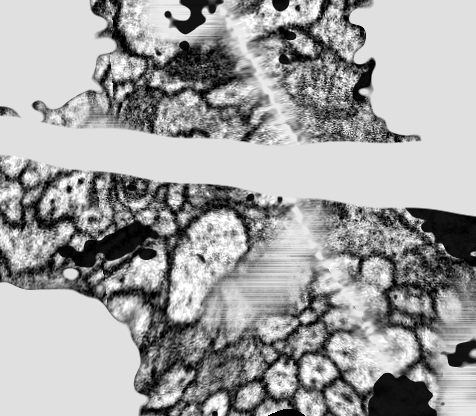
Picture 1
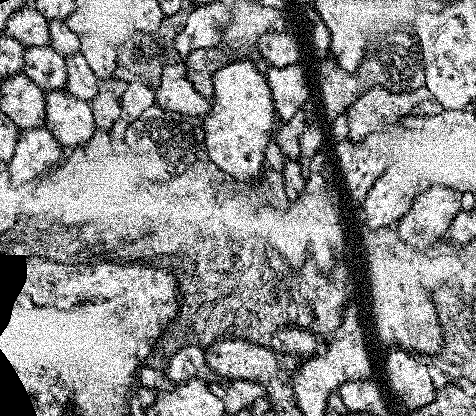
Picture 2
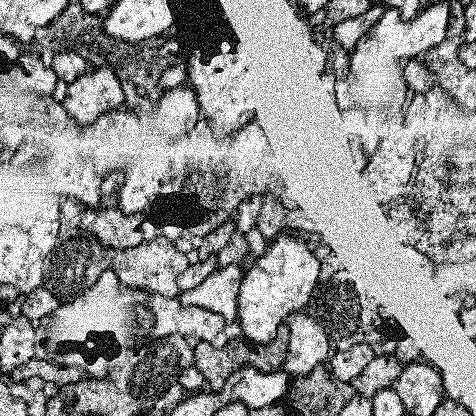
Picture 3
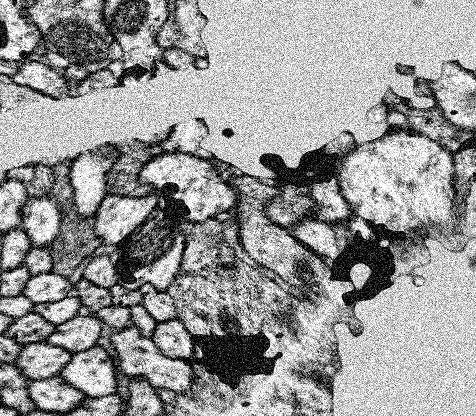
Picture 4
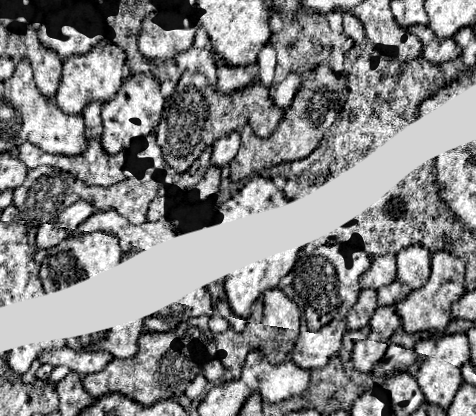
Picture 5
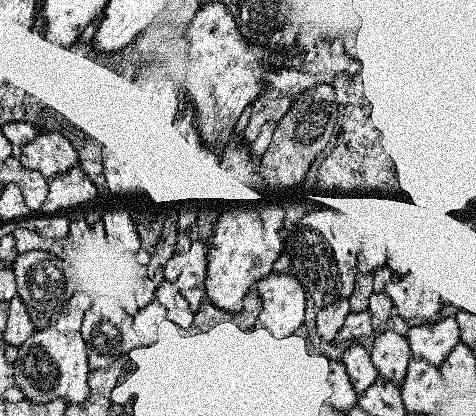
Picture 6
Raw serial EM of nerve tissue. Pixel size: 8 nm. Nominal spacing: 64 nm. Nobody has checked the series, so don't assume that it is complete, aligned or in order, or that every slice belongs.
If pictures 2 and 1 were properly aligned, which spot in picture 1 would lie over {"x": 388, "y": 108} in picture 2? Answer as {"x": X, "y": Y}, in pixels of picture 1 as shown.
{"x": 24, "y": 238}

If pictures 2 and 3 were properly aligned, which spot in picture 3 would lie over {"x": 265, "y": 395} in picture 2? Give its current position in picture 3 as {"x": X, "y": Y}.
{"x": 458, "y": 50}

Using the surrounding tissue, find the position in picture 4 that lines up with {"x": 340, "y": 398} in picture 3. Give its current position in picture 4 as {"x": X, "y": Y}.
{"x": 67, "y": 270}

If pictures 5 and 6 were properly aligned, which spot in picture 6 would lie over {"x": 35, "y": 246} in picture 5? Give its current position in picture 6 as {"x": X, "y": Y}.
{"x": 3, "y": 352}

